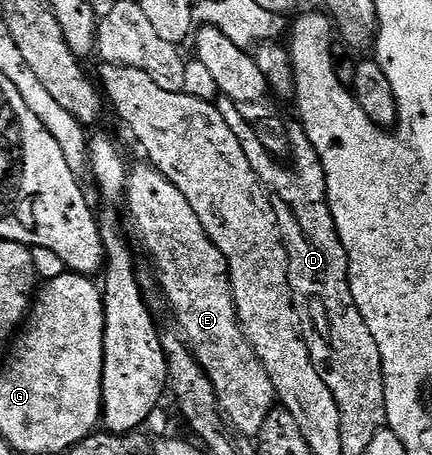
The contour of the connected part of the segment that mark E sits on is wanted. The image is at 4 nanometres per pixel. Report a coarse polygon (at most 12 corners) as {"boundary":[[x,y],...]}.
{"boundary":[[152,164],[124,201],[224,419],[259,436],[276,390],[221,250]]}

